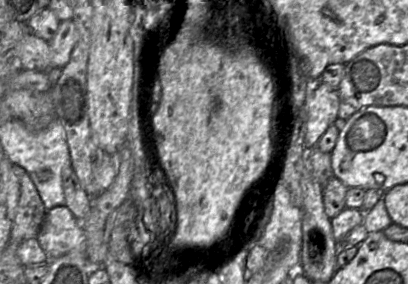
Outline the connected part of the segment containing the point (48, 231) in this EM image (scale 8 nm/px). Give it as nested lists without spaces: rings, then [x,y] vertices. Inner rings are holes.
[[[66,205],[47,211],[36,239],[50,259],[71,252],[82,252],[86,255],[86,236],[82,223]]]

